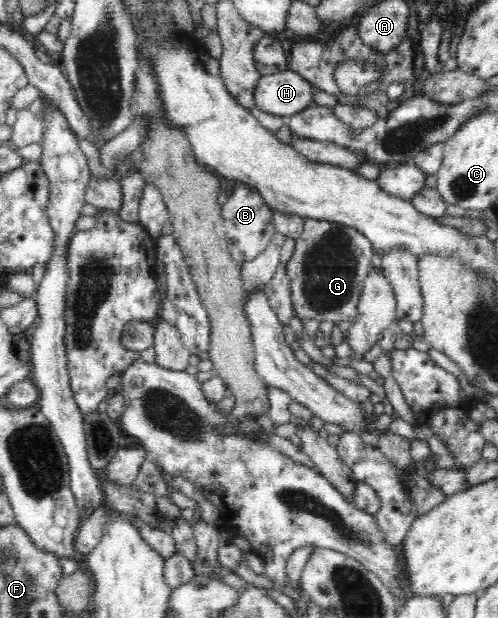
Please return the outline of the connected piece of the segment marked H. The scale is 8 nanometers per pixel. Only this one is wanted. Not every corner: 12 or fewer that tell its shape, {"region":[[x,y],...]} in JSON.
{"region":[[288,69],[263,75],[257,108],[286,119],[314,105],[310,82]]}

